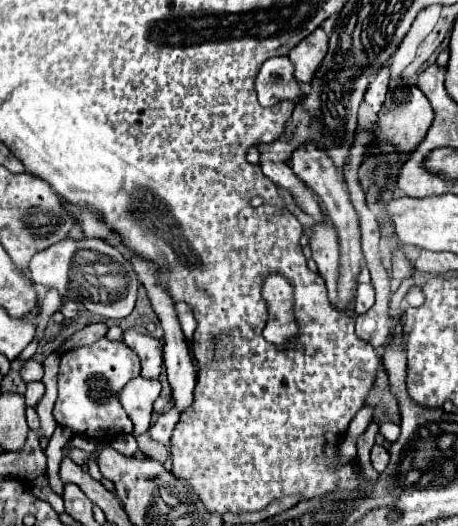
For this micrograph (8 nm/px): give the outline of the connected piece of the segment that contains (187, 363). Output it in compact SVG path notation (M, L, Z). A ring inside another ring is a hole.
M131 255L131 263L133 263L133 269L135 273L139 275L139 281L145 285L147 293L149 293L149 299L151 299L151 305L155 309L155 313L159 315L159 321L161 321L161 327L163 327L163 333L165 333L165 355L163 355L163 361L165 361L165 369L167 369L167 379L169 379L169 385L171 385L171 397L173 397L173 407L177 407L181 413L191 407L193 403L193 391L195 391L195 379L197 379L197 373L195 373L195 365L193 365L193 359L189 355L189 347L185 343L185 335L181 331L181 325L177 321L177 313L175 313L175 307L173 307L173 301L171 297L167 295L165 289L161 289L159 285L159 277L157 277L157 267L153 263L147 263L145 259L139 259L135 255Z

